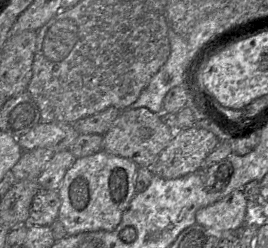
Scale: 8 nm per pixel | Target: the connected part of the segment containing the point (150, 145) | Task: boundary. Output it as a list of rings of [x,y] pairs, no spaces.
[[[145,107],[123,110],[111,128],[103,135],[104,151],[134,161],[139,167],[152,167],[168,146],[175,130],[164,124],[159,115]]]

